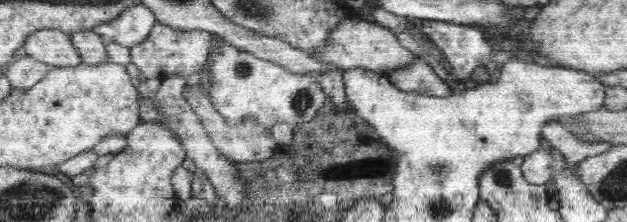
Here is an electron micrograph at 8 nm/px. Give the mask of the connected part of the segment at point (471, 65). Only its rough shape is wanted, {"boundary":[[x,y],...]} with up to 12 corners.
{"boundary":[[423,20],[422,31],[469,83],[493,45],[484,29]]}

